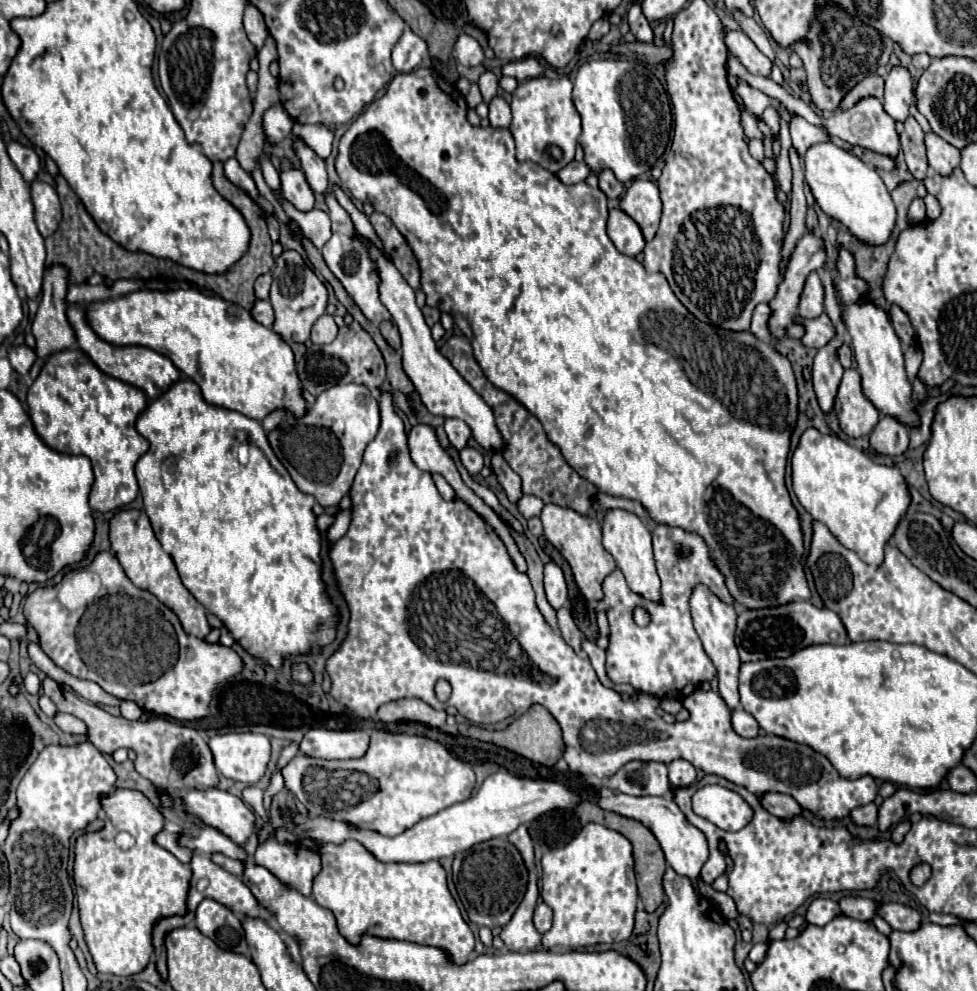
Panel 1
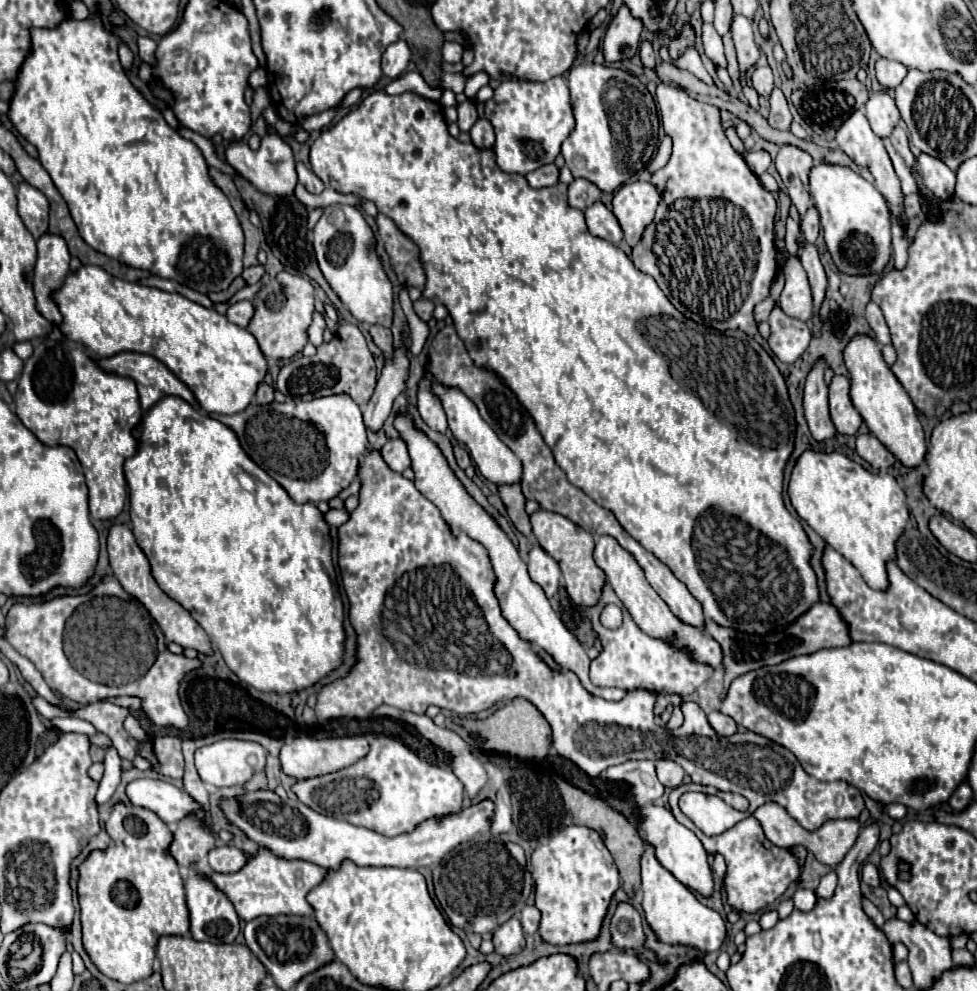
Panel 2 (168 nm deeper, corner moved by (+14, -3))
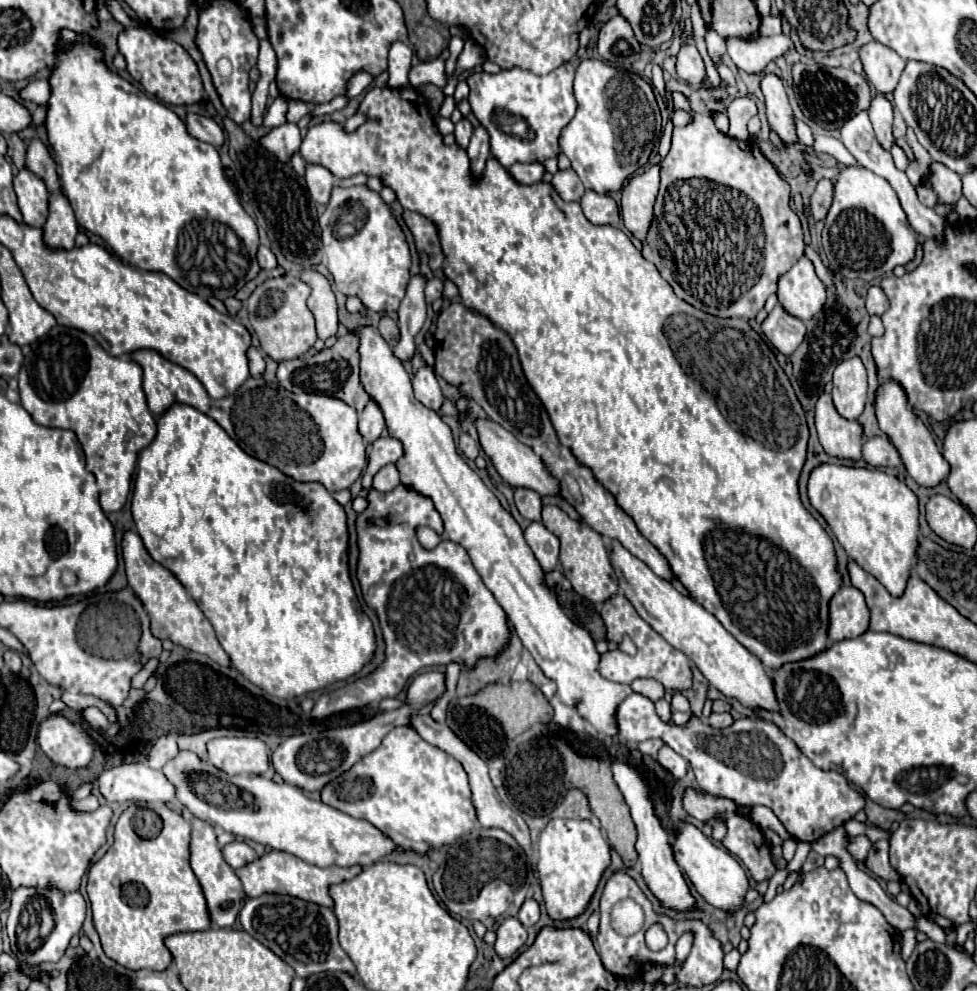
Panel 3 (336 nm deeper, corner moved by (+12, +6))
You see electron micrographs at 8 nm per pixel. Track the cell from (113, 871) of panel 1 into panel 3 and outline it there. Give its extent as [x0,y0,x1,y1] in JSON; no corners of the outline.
[88,803,212,971]

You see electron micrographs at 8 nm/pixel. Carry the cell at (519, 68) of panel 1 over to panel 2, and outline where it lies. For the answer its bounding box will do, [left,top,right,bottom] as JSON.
[464,72,490,98]

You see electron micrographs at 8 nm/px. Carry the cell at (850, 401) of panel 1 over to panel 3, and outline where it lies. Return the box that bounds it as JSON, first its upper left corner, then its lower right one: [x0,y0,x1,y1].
[832,357,866,419]

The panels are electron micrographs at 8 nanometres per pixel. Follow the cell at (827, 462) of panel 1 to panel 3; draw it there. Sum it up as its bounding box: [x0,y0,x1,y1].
[808,465,918,597]

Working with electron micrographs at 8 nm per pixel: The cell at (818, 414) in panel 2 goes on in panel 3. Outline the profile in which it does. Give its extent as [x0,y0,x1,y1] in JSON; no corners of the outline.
[816,393,864,461]

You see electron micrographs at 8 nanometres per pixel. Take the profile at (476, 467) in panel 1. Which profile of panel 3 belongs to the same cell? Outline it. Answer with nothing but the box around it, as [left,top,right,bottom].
[458,433,478,461]

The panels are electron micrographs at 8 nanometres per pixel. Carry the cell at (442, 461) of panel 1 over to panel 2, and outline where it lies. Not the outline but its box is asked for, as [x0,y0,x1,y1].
[382,438,410,472]

